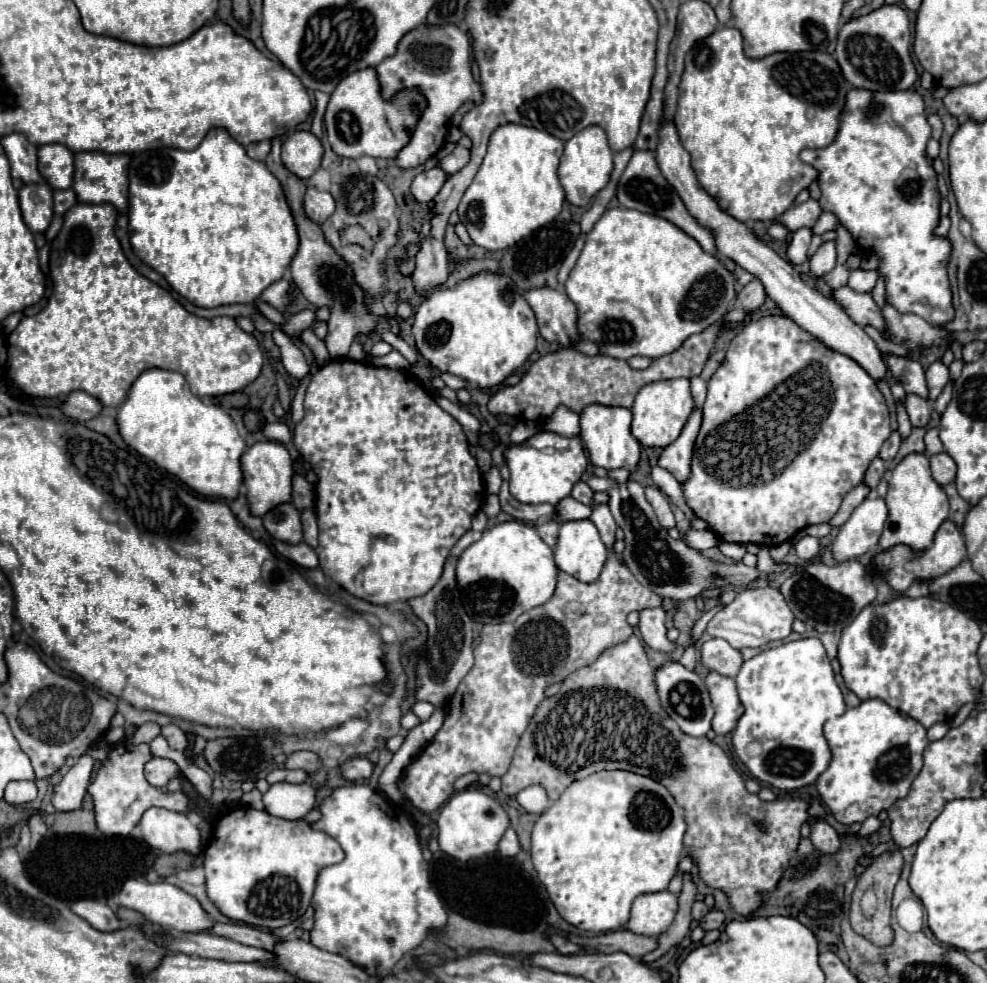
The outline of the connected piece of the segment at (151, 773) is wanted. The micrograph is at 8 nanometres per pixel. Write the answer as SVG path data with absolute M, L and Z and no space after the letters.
M151 758L147 764L145 764L145 778L151 786L155 788L163 788L175 774L177 774L177 764L171 762L171 760L165 760L165 758Z

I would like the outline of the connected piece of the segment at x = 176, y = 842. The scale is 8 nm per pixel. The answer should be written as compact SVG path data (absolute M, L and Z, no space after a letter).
M147 808L139 820L141 838L155 850L177 852L187 850L199 854L201 836L197 826L183 812L165 808Z

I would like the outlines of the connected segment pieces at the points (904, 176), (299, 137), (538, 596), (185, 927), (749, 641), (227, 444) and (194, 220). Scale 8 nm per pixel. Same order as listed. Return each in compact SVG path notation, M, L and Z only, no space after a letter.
M853 88L847 94L841 130L835 142L823 150L803 150L801 160L815 166L819 172L821 208L839 218L863 252L871 252L879 258L877 272L885 278L887 304L903 314L917 314L931 326L945 326L955 316L951 306L953 292L947 276L953 246L947 236L935 236L939 224L939 192L935 182L937 174L925 152L929 138L931 126L927 124L923 100L917 92L871 92Z
M305 130L295 132L283 142L281 158L289 172L307 180L321 166L321 158L323 158L321 140L313 132L305 132Z
M519 520L501 522L483 532L457 562L457 586L461 604L467 616L481 624L513 622L519 614L541 606L551 598L557 584L557 572L553 550L547 546L537 530Z
M127 878L121 886L121 890L117 892L117 896L119 896L121 906L139 910L145 918L151 918L151 922L159 924L161 928L169 928L169 930L173 928L175 932L191 932L191 930L205 932L207 926L211 926L211 922L213 922L191 894L187 894L181 888L167 884L167 882L151 884L151 882L139 882L137 878Z
M765 586L765 588L745 588L737 594L737 598L727 604L723 610L719 610L707 624L707 634L713 638L723 638L731 642L735 648L747 648L747 646L763 646L773 640L783 640L791 634L791 624L795 616L791 614L783 594L779 594L777 588Z
M161 368L141 372L117 410L117 430L133 450L177 476L195 492L211 498L237 498L243 482L239 458L245 450L245 440L233 418L221 406L203 404L193 396L179 372Z
M211 128L207 132L207 136L203 138L203 142L191 150L177 150L177 148L157 148L157 150L147 150L147 152L135 152L129 154L129 242L133 252L147 264L151 266L155 272L159 272L167 284L181 294L183 298L187 298L191 304L199 306L199 308L217 308L217 306L225 306L225 304L245 304L245 302L253 302L261 296L261 292L271 284L283 278L285 270L291 264L291 258L295 256L295 250L299 246L299 238L297 238L297 230L295 230L295 222L291 218L291 210L287 210L287 200L283 198L283 188L279 186L279 180L267 170L267 166L263 162L251 160L245 152L245 148L235 142L229 132L225 128Z

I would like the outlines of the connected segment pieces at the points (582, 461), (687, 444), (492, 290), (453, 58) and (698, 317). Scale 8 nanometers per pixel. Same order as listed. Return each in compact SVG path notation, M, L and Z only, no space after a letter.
M539 432L525 440L523 444L509 446L505 450L505 460L511 470L509 492L523 504L543 504L561 502L569 496L575 482L581 480L587 468L585 448L579 438L565 438L555 432Z
M693 408L679 438L675 442L671 442L659 456L659 466L669 470L679 482L687 480L689 464L691 464L691 450L693 450L693 442L695 442L697 434L699 434L699 426L701 426L701 410Z
M481 272L455 288L435 290L417 310L413 320L413 336L419 354L441 372L455 374L467 382L473 382L481 388L491 388L503 384L507 376L511 376L517 368L525 364L537 344L537 322L535 314L529 308L527 300L521 292L515 290L511 278L503 278L499 274Z
M423 24L411 32L407 32L393 56L387 56L381 64L377 64L379 82L383 82L383 96L391 98L401 88L419 88L423 90L425 98L429 100L427 110L423 118L419 120L417 130L411 134L411 142L399 152L397 166L401 168L413 168L425 164L429 158L433 158L439 148L445 144L449 118L457 112L457 108L465 100L481 102L483 92L481 86L473 80L471 72L471 40L467 32L463 32L455 24L443 24L443 26L431 26Z
M607 208L585 238L581 256L571 270L565 290L577 306L577 328L583 338L599 346L599 354L611 358L661 358L675 352L691 334L719 322L735 302L735 276L691 236L665 218L629 208Z

